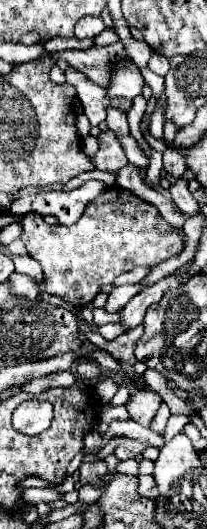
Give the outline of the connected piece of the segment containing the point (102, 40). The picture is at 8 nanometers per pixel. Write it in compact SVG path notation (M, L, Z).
M106 27L101 34L98 34L93 38L95 46L108 46L119 41L118 36L114 36L116 33L113 29Z

